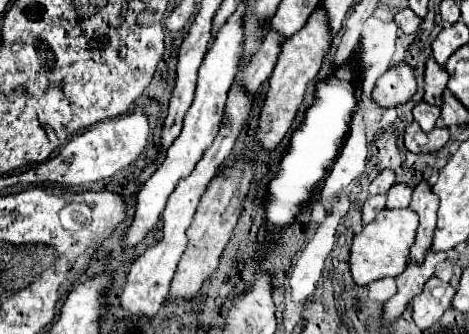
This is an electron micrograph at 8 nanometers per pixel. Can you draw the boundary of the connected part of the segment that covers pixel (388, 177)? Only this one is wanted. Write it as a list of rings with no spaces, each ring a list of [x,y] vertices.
[[[382,170],[370,184],[370,194],[386,194],[394,184],[396,174],[392,170]]]

